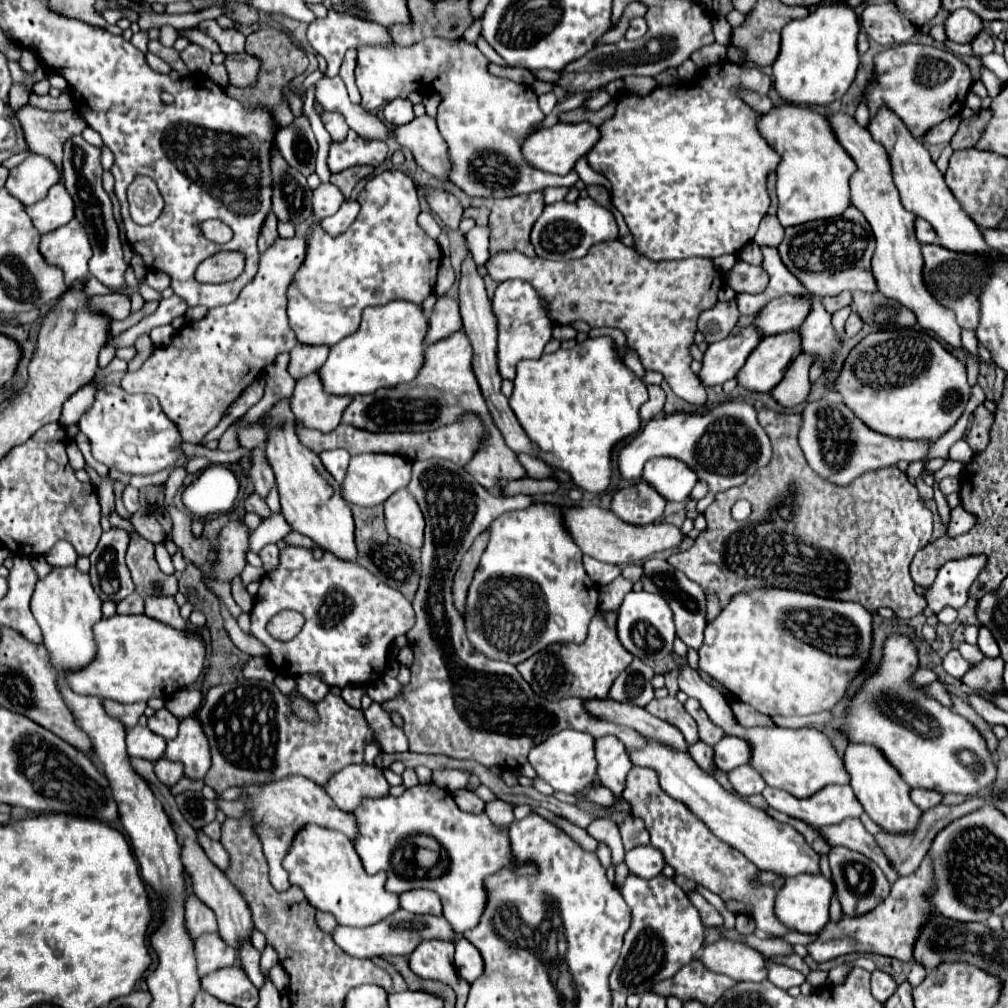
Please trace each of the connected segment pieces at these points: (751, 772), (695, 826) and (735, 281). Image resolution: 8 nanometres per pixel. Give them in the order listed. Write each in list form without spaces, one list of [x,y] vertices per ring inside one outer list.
[[[749,764],[739,766],[735,770],[729,772],[729,780],[733,784],[733,788],[743,794],[743,796],[751,796],[751,794],[761,794],[761,790],[767,786],[763,782],[763,776]]]
[[[635,766],[627,774],[623,798],[631,804],[633,816],[645,822],[645,828],[651,834],[651,844],[663,852],[665,862],[673,866],[675,876],[691,878],[693,882],[699,882],[711,892],[719,894],[723,900],[735,900],[743,902],[745,906],[751,906],[751,918],[755,920],[757,928],[767,934],[779,936],[789,932],[773,916],[773,900],[777,894],[775,886],[761,884],[759,882],[761,870],[755,868],[753,862],[749,862],[743,854],[739,854],[739,850],[711,834],[711,830],[699,818],[695,818],[695,814],[691,814],[691,810],[683,802],[673,800],[667,792],[663,792],[655,770]]]
[[[737,260],[735,266],[727,272],[727,286],[735,292],[749,292],[759,294],[767,288],[769,276],[761,266],[747,264],[743,260]]]

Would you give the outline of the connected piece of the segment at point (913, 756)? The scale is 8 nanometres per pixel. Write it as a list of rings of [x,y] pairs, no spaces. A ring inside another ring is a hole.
[[[889,636],[879,670],[873,678],[865,680],[851,702],[845,734],[855,742],[875,744],[911,788],[977,796],[979,790],[995,784],[997,762],[985,738],[969,720],[941,706],[937,700],[927,698],[917,686],[907,682],[915,670],[917,650],[911,640],[905,636]]]

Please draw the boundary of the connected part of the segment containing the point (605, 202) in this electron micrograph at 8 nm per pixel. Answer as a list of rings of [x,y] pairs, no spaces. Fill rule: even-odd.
[[[587,186],[587,192],[589,192],[589,196],[595,200],[595,202],[599,202],[601,206],[605,206],[605,208],[609,208],[611,210],[611,196],[609,196],[609,192],[605,190],[605,188],[601,188],[601,186]]]

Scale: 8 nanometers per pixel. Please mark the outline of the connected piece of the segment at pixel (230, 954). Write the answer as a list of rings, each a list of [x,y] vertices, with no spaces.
[[[203,934],[195,940],[195,960],[197,974],[203,978],[215,970],[235,966],[237,954],[219,938],[219,934]]]

